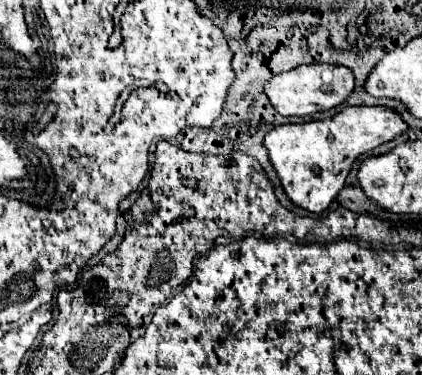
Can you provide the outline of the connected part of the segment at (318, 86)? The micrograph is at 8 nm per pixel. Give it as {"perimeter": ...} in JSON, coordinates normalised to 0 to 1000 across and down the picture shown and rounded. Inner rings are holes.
{"perimeter":[[[730,171],[706,176],[687,192],[649,203],[630,229],[626,245],[635,251],[645,283],[668,309],[735,309],[749,293],[782,293],[810,277],[839,240],[839,197],[820,176],[787,176],[787,171]]]}

